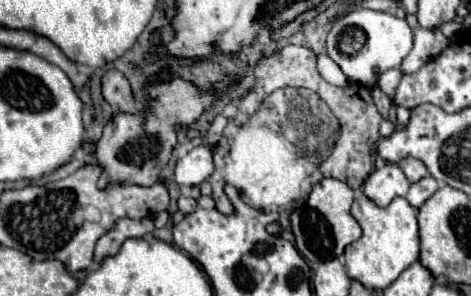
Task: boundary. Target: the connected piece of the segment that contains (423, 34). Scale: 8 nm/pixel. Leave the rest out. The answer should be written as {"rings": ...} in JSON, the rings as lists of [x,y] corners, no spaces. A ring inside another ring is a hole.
{"rings":[[[416,28],[414,30],[414,48],[400,64],[400,70],[404,74],[416,72],[422,64],[432,60],[436,54],[440,54],[440,50],[444,50],[444,46],[448,46],[448,38],[438,28],[436,30]]]}

